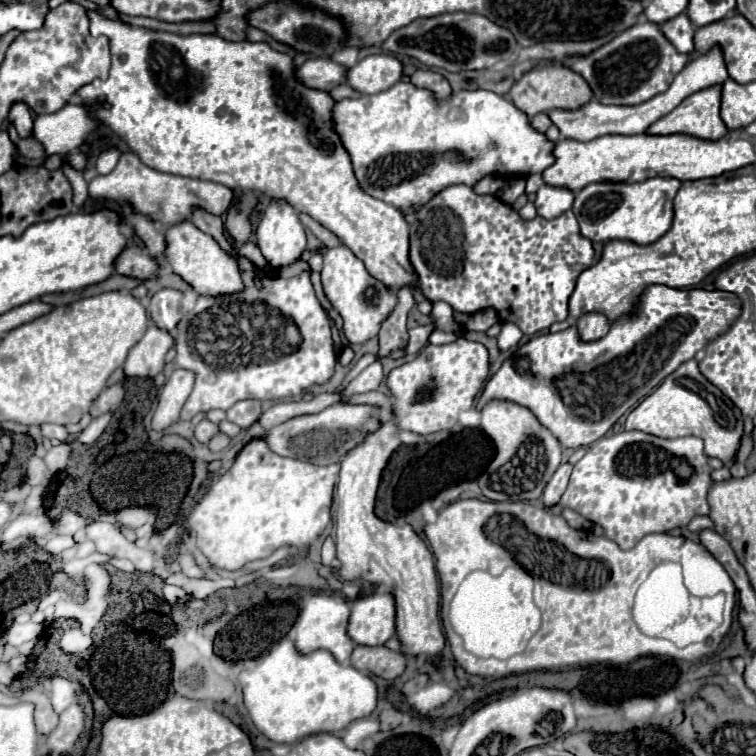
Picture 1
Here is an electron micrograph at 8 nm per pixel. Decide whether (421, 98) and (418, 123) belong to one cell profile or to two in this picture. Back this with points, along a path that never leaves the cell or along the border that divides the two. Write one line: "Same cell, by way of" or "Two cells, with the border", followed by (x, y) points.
Same cell, by way of (416, 110)

